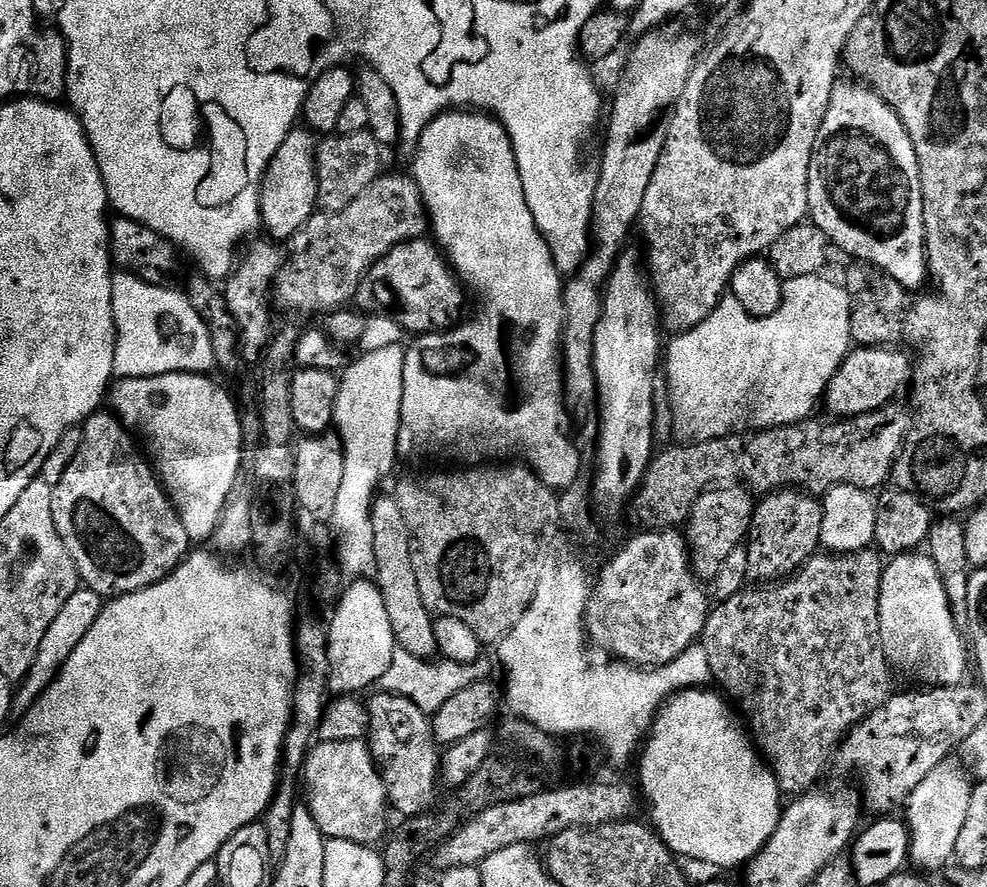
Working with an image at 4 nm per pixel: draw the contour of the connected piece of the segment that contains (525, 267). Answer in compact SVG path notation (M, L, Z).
M453 110L450 112L441 112L428 123L428 126L418 147L415 149L416 161L412 164L410 169L411 175L414 177L416 185L420 188L420 193L424 199L424 208L428 211L428 219L430 221L430 232L434 237L435 243L438 245L441 252L444 253L449 264L452 265L452 271L460 277L461 281L469 289L476 291L476 296L480 299L480 313L477 314L473 320L465 319L463 322L443 331L443 332L429 332L427 334L420 334L415 337L416 340L412 345L407 345L404 354L404 389L402 390L402 414L400 415L400 429L398 430L398 446L397 453L401 457L404 456L437 456L440 460L457 460L457 465L460 466L480 466L485 462L523 462L527 467L531 468L533 472L539 476L540 480L546 487L553 490L563 490L571 488L573 484L581 479L580 476L580 452L576 449L576 444L572 441L573 429L570 427L570 417L568 415L567 407L564 403L564 374L562 371L562 337L564 334L564 285L565 281L562 279L562 274L556 268L556 263L552 257L550 246L546 242L546 238L538 230L538 226L534 222L534 214L530 214L530 206L526 202L526 190L522 190L522 174L518 174L518 162L516 155L512 149L512 143L508 137L507 130L496 121L495 116L490 116L475 110Z

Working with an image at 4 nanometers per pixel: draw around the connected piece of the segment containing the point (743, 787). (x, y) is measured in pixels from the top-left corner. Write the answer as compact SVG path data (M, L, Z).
M690 688L676 693L664 705L650 739L638 756L638 788L643 799L652 804L651 827L672 853L680 858L689 856L704 864L713 864L716 868L736 868L739 864L740 867L747 865L756 857L774 834L782 815L782 793L776 776L762 759L745 721L719 691L708 691L712 690Z

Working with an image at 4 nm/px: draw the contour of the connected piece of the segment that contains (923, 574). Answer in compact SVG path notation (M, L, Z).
M924 554L889 559L880 587L880 641L884 657L897 669L913 672L924 683L921 685L945 688L963 684L968 668L970 672L970 652L959 631L934 562Z

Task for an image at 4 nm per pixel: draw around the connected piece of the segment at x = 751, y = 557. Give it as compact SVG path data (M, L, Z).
M795 488L769 492L761 500L752 509L752 528L747 534L748 574L756 582L779 582L821 551L824 505L813 493Z

